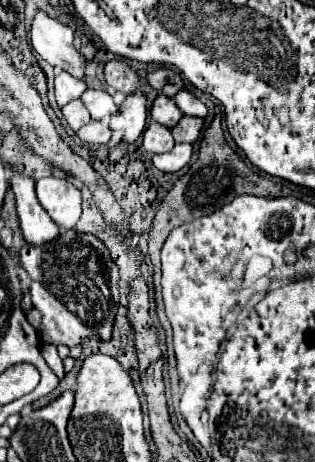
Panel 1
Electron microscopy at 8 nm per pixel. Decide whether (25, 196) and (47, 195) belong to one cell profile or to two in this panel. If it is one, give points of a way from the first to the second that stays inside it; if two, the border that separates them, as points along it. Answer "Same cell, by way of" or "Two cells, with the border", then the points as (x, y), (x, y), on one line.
Two cells, with the border (35, 181), (38, 202), (40, 202), (42, 208), (62, 231)

